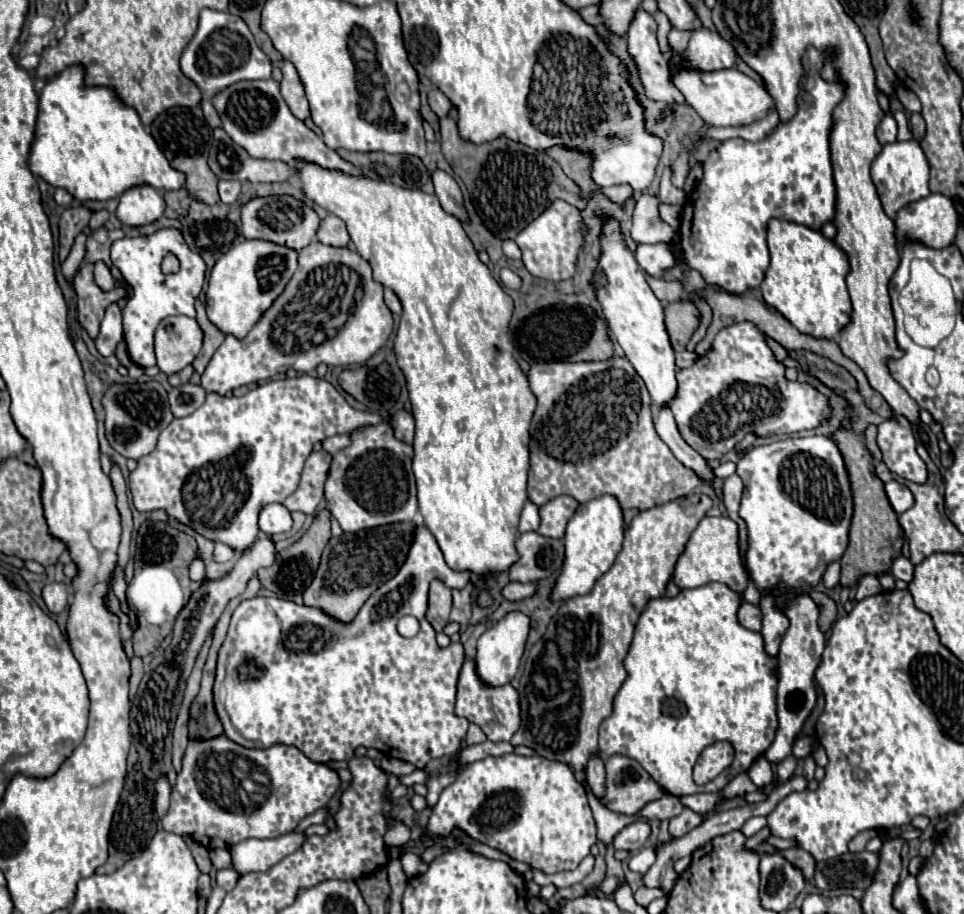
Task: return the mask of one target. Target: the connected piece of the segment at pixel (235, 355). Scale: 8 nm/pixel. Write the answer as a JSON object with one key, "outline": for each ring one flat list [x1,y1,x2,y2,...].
{"outline":[[318,241,310,243,300,251,298,257,298,269,292,275,290,283,286,285,284,293,274,301,274,305,262,315,262,319,254,325,254,329,246,335,246,339,238,341,232,335,226,337,226,341,216,349,212,355,206,371,202,373,202,387,206,393,218,393,226,395,228,391,256,383,266,381,278,371,288,371,290,367,298,373,308,373,316,369,320,363,326,365,362,365,366,363,390,337,392,333,392,313,384,305,382,299,382,285,372,279,370,265,348,247,330,247,322,245]]}

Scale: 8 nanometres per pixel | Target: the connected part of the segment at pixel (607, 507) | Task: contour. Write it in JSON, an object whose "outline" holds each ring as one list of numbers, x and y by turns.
{"outline":[[604,495,600,499,592,499,580,505,566,527,564,565,560,575,554,581,550,601,562,601,576,595,588,595,594,589,596,579,610,569,618,551,622,549,622,533,624,533,622,509,614,497]]}

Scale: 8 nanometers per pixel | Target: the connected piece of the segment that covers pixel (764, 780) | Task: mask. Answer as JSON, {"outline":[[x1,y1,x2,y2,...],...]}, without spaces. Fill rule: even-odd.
{"outline":[[758,757,752,763,752,767,748,769,748,775,756,787,764,787,774,781,774,771,772,771,772,765,768,763,766,757]]}

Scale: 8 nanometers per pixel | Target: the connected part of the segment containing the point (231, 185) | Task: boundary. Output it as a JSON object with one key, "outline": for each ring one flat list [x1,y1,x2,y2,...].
{"outline":[[220,181,218,191,222,203,234,203,240,195,240,181]]}

